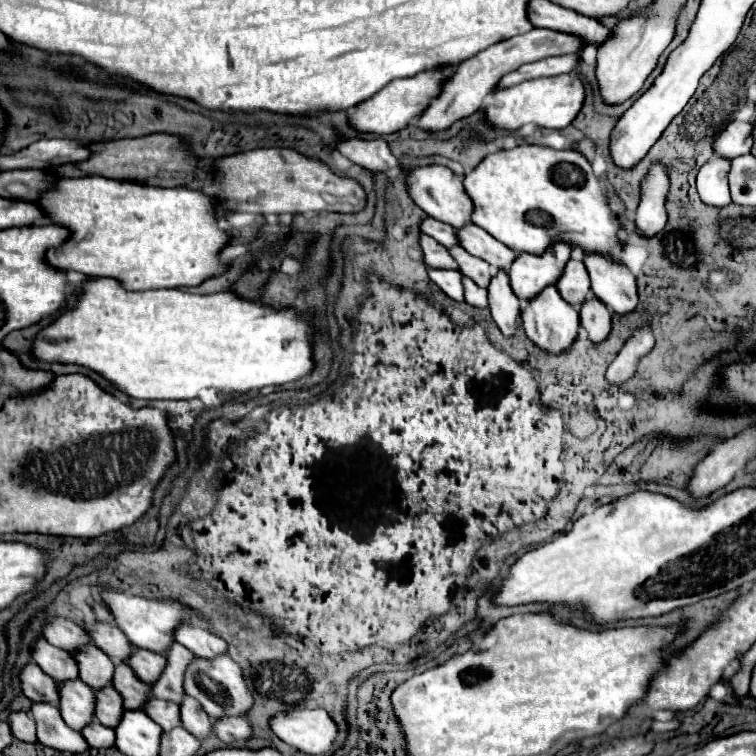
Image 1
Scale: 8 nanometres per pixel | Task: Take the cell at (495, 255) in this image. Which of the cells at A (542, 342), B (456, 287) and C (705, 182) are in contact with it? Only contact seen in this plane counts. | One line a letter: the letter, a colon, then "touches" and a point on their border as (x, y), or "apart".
A: apart
B: apart
C: apart

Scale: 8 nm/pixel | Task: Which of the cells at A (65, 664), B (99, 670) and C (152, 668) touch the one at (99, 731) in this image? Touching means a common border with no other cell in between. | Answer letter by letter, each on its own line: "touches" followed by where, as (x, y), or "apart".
A: apart
B: apart
C: apart

